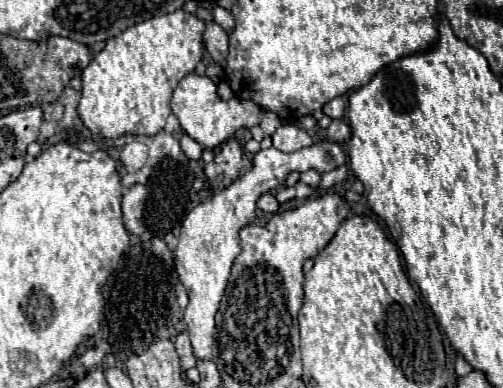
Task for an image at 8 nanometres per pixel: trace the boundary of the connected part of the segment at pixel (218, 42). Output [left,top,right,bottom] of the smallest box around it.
[204,23,228,69]

